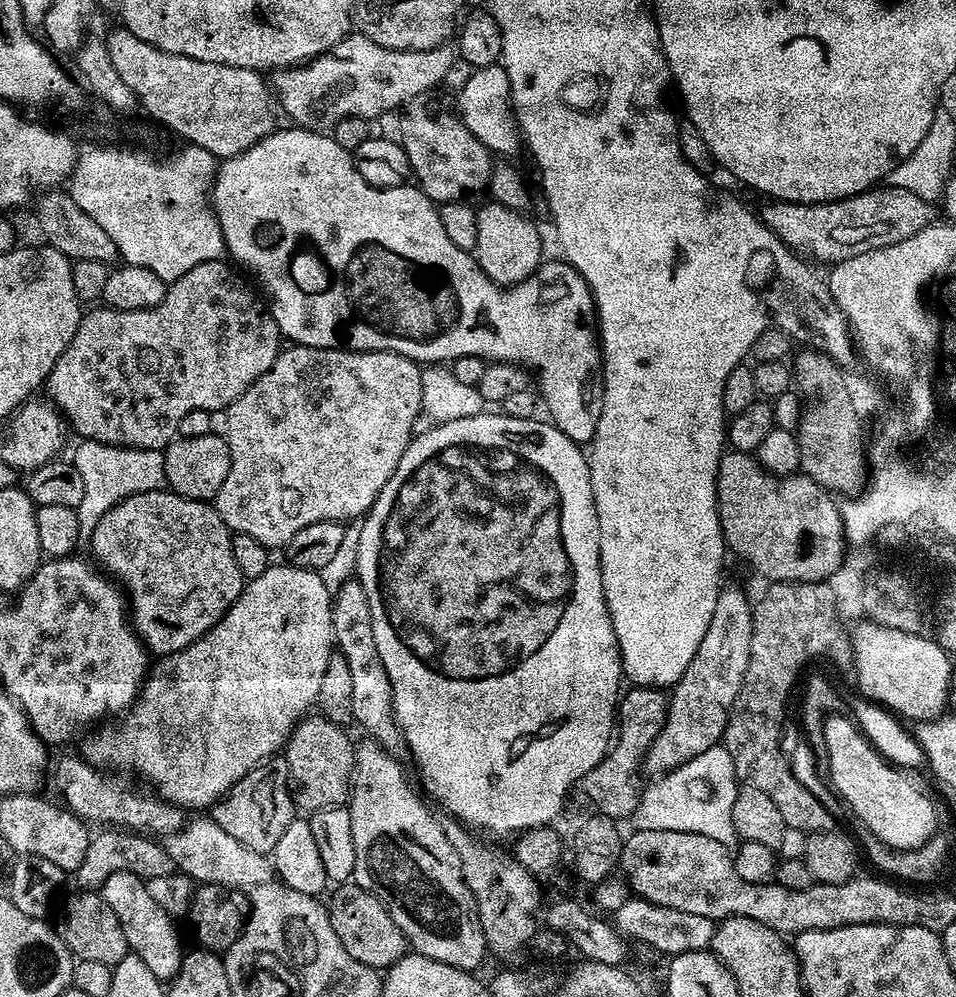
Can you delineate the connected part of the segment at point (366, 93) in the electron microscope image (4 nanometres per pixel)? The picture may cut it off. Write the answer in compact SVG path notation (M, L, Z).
M349 34L341 44L335 44L331 52L315 56L291 68L281 68L271 77L270 84L278 97L279 107L289 116L293 125L319 129L320 124L335 126L347 116L361 116L375 121L375 116L403 109L413 103L423 92L436 88L448 76L452 68L454 52L448 46L403 52L378 46L370 38Z

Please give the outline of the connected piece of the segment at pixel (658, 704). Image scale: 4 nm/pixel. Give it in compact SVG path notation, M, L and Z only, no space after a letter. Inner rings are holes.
M632 686L621 695L618 705L618 746L609 749L604 760L586 777L588 796L602 812L612 812L616 818L629 819L639 804L642 786L640 774L647 751L658 738L668 717L669 693L662 688Z

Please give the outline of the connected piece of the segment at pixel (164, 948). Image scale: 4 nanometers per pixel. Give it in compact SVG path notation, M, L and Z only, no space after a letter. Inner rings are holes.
M119 872L112 874L98 891L106 906L114 910L114 918L118 918L122 934L126 934L129 953L142 958L142 962L146 962L146 967L160 981L172 981L184 960L185 949L180 948L180 936L172 925L175 924L173 917L168 916L166 910L162 910L158 902L154 902L154 898L150 898L146 881L133 872Z

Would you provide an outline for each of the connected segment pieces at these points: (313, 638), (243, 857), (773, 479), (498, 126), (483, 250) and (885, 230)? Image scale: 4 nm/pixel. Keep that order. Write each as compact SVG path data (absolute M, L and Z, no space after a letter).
M291 562L283 563L273 563L265 572L258 574L258 578L247 581L242 594L234 602L234 606L202 638L198 638L193 644L178 650L174 654L159 657L151 665L148 675L144 677L144 686L140 689L135 704L115 722L105 723L100 732L93 731L88 734L93 734L92 736L85 735L83 737L83 740L85 739L84 745L78 749L79 755L101 770L115 770L120 774L137 772L142 779L149 780L153 784L151 787L159 795L185 810L191 810L191 808L211 809L212 805L222 799L239 780L246 778L246 774L250 774L254 769L259 768L261 764L273 759L287 745L288 737L292 735L292 731L296 729L297 724L309 715L311 708L308 707L311 704L313 707L319 701L322 678L326 675L328 660L334 655L334 637L332 634L333 593L328 592L319 571L311 568L295 568Z
M210 818L196 820L193 824L192 821L185 823L180 831L167 837L166 847L177 869L185 872L197 885L217 884L237 890L251 890L274 880L272 862L265 853L242 846L238 838L226 834L226 830L222 830L222 826Z
M728 450L720 457L720 465L718 466L718 474L716 475L716 505L720 511L720 525L724 531L724 543L731 551L733 548L738 555L745 556L752 563L753 570L758 575L765 576L765 581L789 580L790 582L810 582L811 584L815 584L817 582L828 582L833 579L831 576L844 564L846 541L844 539L844 523L840 517L840 507L837 501L834 502L832 500L835 500L833 493L822 486L818 486L818 482L814 482L806 475L776 476L774 473L768 472L751 452Z
M502 64L473 69L461 92L458 114L472 134L482 142L491 153L512 154L522 146L522 136L512 109L512 87L509 75Z
M495 202L487 203L476 208L478 242L474 255L480 269L501 286L511 286L530 278L542 263L539 230L527 220L529 217L525 213L515 212Z
M873 186L857 196L823 204L791 204L785 200L769 199L758 208L758 215L760 221L793 252L835 266L841 260L854 258L854 254L894 246L894 242L918 234L918 230L933 223L932 208L929 201L918 198L918 194L910 194L910 190L905 188Z

